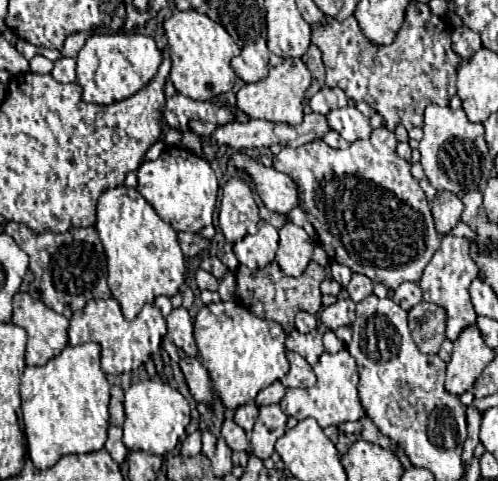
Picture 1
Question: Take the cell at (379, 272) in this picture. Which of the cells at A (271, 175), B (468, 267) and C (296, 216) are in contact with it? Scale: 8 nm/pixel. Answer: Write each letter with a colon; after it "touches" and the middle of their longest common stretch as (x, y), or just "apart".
A: touches (292, 179)
B: touches (431, 259)
C: touches (308, 219)

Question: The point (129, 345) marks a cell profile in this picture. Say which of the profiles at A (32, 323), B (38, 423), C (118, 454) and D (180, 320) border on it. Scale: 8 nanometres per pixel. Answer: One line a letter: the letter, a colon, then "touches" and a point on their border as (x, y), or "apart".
A: touches (67, 331)
B: touches (100, 353)
C: apart
D: touches (166, 326)

